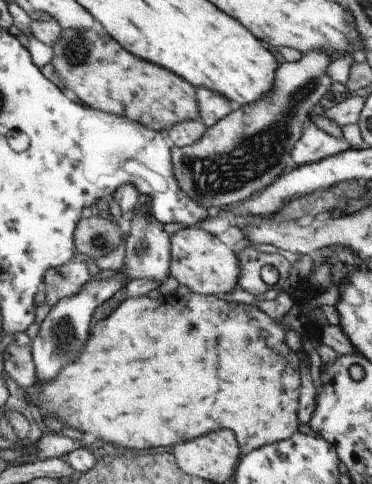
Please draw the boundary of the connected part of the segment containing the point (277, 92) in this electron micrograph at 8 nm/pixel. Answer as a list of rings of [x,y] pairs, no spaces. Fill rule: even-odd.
[[[310,50],[301,53],[300,59],[296,61],[283,62],[274,72],[273,92],[268,92],[263,98],[253,101],[253,104],[232,110],[204,129],[192,145],[172,146],[169,154],[178,187],[199,206],[216,209],[235,204],[261,187],[270,185],[272,179],[291,164],[290,152],[308,122],[311,107],[330,89],[333,81],[326,73],[326,67],[332,60],[333,57],[328,57],[322,50]]]

